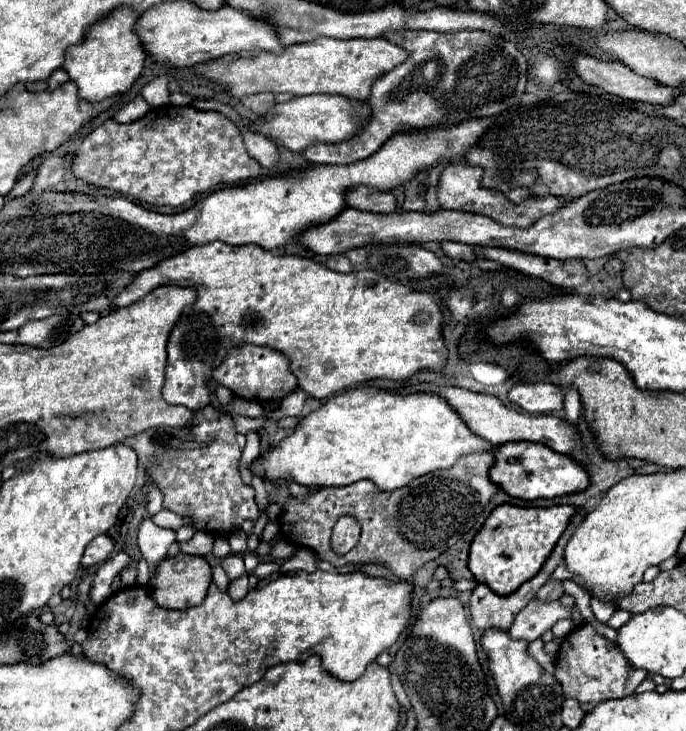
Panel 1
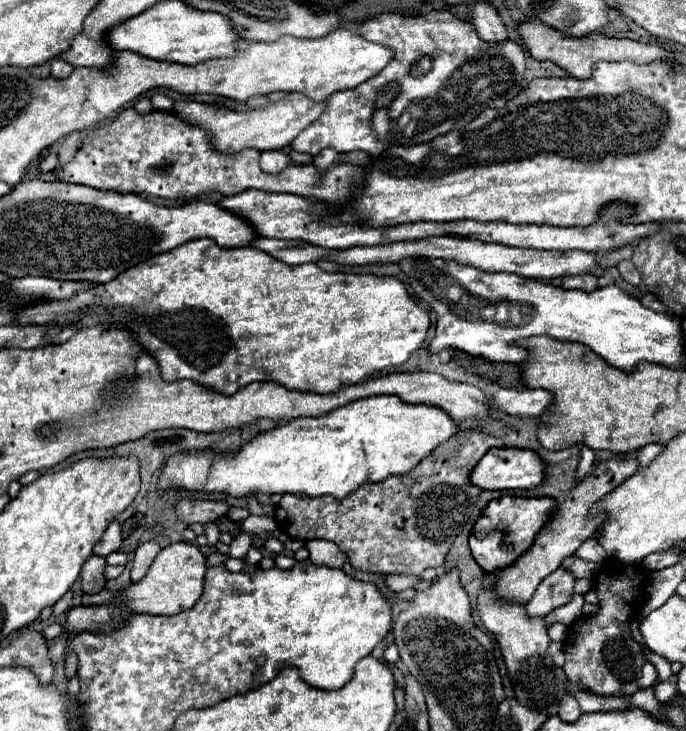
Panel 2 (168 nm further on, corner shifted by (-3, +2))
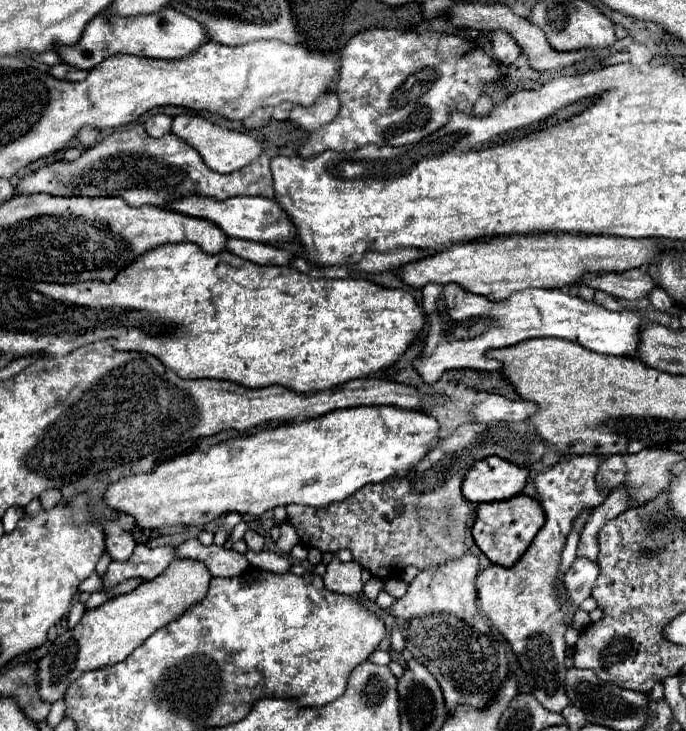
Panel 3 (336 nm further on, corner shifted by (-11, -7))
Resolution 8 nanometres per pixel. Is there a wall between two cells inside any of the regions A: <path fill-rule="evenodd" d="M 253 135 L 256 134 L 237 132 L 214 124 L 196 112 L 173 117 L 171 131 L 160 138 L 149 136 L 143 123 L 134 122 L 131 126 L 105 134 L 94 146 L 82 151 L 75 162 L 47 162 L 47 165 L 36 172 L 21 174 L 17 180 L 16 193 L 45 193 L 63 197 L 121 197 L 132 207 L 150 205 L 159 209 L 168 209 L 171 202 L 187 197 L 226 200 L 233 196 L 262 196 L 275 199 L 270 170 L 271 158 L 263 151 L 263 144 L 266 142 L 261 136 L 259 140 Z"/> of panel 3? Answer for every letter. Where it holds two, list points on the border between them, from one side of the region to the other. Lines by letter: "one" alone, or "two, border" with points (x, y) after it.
A: two, border (170, 131), (182, 137), (208, 167), (220, 173), (234, 172), (265, 152)

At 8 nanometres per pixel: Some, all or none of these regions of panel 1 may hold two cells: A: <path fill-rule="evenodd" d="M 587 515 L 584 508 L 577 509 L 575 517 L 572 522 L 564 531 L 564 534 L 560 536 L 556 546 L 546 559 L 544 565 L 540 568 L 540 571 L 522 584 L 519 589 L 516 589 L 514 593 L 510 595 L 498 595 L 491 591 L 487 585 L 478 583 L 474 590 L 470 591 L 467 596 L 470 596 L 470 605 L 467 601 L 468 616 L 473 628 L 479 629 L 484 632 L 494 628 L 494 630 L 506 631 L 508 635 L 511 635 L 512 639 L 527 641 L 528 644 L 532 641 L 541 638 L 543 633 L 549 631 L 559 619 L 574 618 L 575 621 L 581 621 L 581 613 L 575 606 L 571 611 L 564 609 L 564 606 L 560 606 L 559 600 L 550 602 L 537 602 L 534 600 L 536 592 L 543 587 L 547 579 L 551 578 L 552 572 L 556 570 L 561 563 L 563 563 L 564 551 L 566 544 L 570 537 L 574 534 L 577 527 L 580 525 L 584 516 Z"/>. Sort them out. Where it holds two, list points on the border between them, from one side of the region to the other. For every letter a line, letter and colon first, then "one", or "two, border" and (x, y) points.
A: two, border (533, 600), (514, 618), (507, 631)

